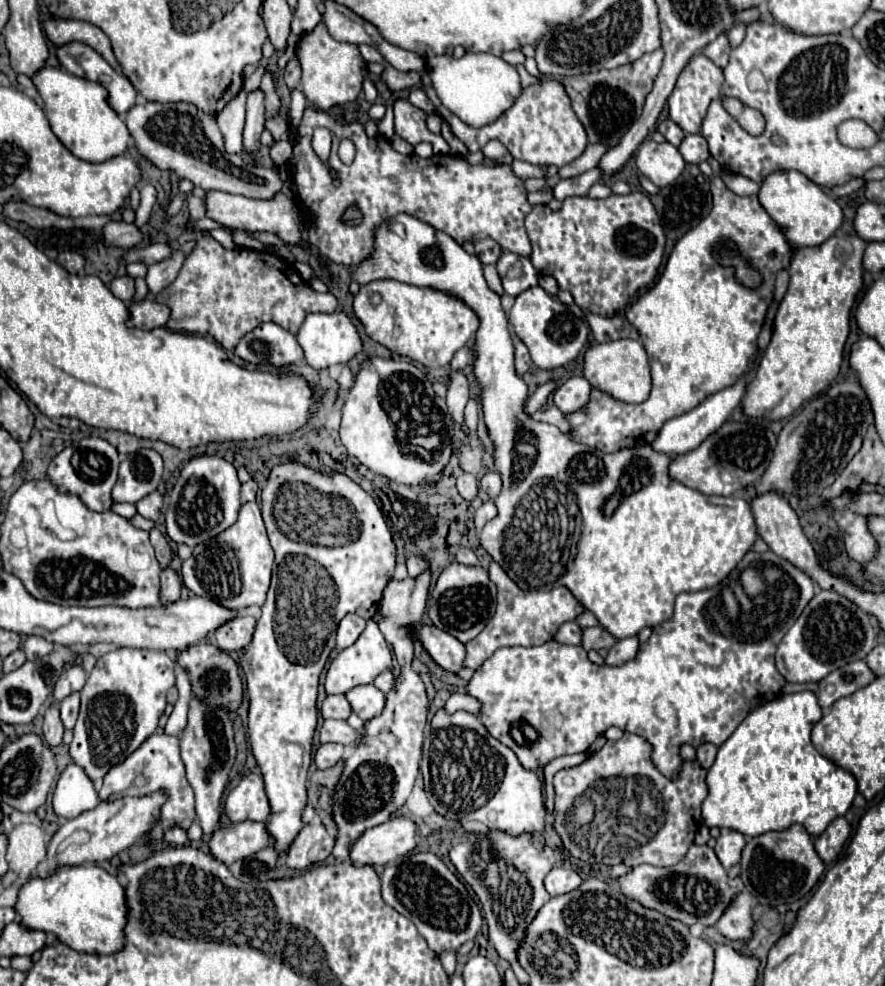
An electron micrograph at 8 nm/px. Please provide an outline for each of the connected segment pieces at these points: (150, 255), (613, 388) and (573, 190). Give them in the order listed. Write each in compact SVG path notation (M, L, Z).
M156 242L156 244L146 244L146 246L138 246L126 252L124 260L126 262L144 262L146 266L162 262L166 258L170 258L172 248L166 242Z
M620 338L612 342L596 342L584 352L584 364L582 364L584 378L590 382L590 386L608 392L610 396L622 400L622 402L644 402L650 394L652 378L650 378L650 366L644 346L638 340Z
M596 166L596 168L580 174L580 176L560 180L554 188L554 198L564 200L566 196L584 196L584 194L588 194L590 186L596 184L600 178L602 178L602 170Z

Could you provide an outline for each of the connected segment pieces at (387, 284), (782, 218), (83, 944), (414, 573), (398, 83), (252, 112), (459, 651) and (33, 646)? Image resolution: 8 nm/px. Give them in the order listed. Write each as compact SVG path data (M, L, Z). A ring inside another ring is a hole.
M376 280L362 286L358 296L354 296L353 313L360 316L368 338L426 368L450 364L452 356L476 334L480 324L478 316L462 300L446 292L396 280ZM365 316L366 320L363 319Z
M790 170L790 172L770 174L762 182L758 198L768 216L772 218L772 222L776 222L780 230L784 230L784 236L788 238L792 248L818 246L826 242L842 226L844 216L838 202L800 172Z
M96 864L62 866L48 878L32 878L18 892L16 912L32 930L52 932L60 942L84 954L116 954L124 950L128 906L124 886Z
M410 556L406 564L408 564L408 576L410 576L410 578L418 578L418 576L428 568L426 560L422 560L420 556Z
M384 64L384 72L380 74L380 78L384 80L384 84L390 90L404 90L404 88L414 88L420 82L420 74L418 72L400 72L390 64Z
M260 88L248 92L246 104L246 128L244 128L244 146L250 154L256 154L258 138L264 132L264 92Z
M420 626L416 630L416 636L422 640L424 648L438 666L448 672L458 672L462 668L466 648L460 640L444 630L438 630L436 626Z
M28 636L24 642L24 652L26 652L28 660L40 660L46 654L50 654L52 650L54 650L54 644L40 636Z

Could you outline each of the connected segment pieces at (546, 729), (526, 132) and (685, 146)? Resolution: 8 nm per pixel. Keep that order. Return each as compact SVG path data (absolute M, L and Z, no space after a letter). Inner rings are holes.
M750 550L720 584L680 594L672 620L654 628L648 642L640 644L640 652L634 660L622 666L596 666L588 660L582 646L566 646L556 640L532 648L500 648L474 672L470 694L482 702L480 720L486 730L512 748L526 770L536 772L536 768L544 768L552 758L586 752L596 736L604 734L610 726L618 726L624 732L644 736L654 746L652 762L656 768L664 776L674 778L682 764L682 744L692 744L694 748L704 742L722 744L754 708L780 696L786 680L776 670L774 652L812 596L814 582L806 572L770 550L764 554ZM746 568L754 568L766 584L766 592L758 598L750 598L740 584L740 572ZM520 718L536 730L536 742L520 744Z
M548 78L536 86L524 88L520 98L514 102L514 106L508 112L504 112L494 124L488 124L478 130L470 128L456 114L452 114L448 108L444 108L432 86L424 86L424 92L432 100L432 104L434 104L436 112L442 116L442 120L446 120L450 124L450 130L454 132L454 136L458 136L468 146L470 152L482 150L484 144L490 140L500 140L516 160L522 160L522 162L528 162L534 166L558 166L560 168L560 166L570 164L574 158L578 158L588 146L584 126L576 118L576 114L570 106L570 98L566 96L564 86L558 80Z
M688 134L680 144L680 154L688 164L700 164L710 156L708 144L700 134Z

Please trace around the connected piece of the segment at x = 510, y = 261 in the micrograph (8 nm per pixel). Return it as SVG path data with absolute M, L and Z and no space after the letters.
M504 252L496 268L502 280L502 288L508 296L518 296L524 290L538 284L538 272L534 270L530 258L524 258L512 252Z

